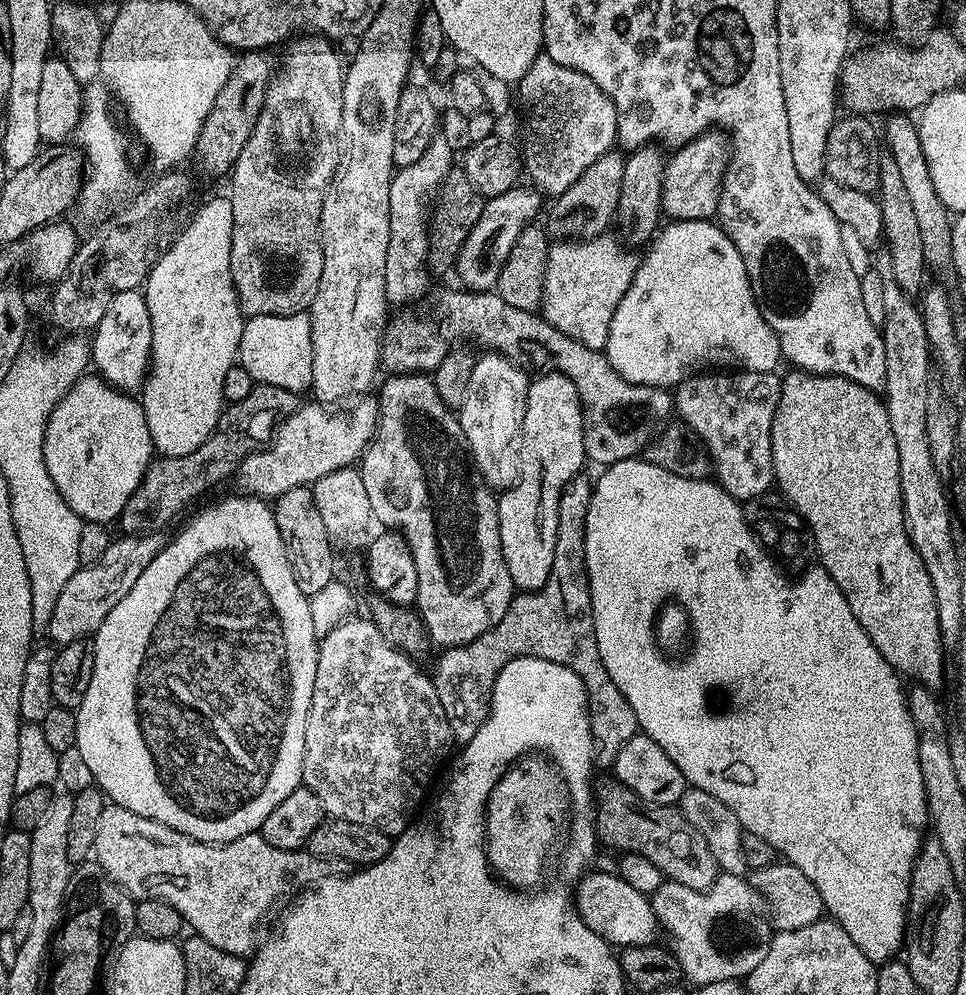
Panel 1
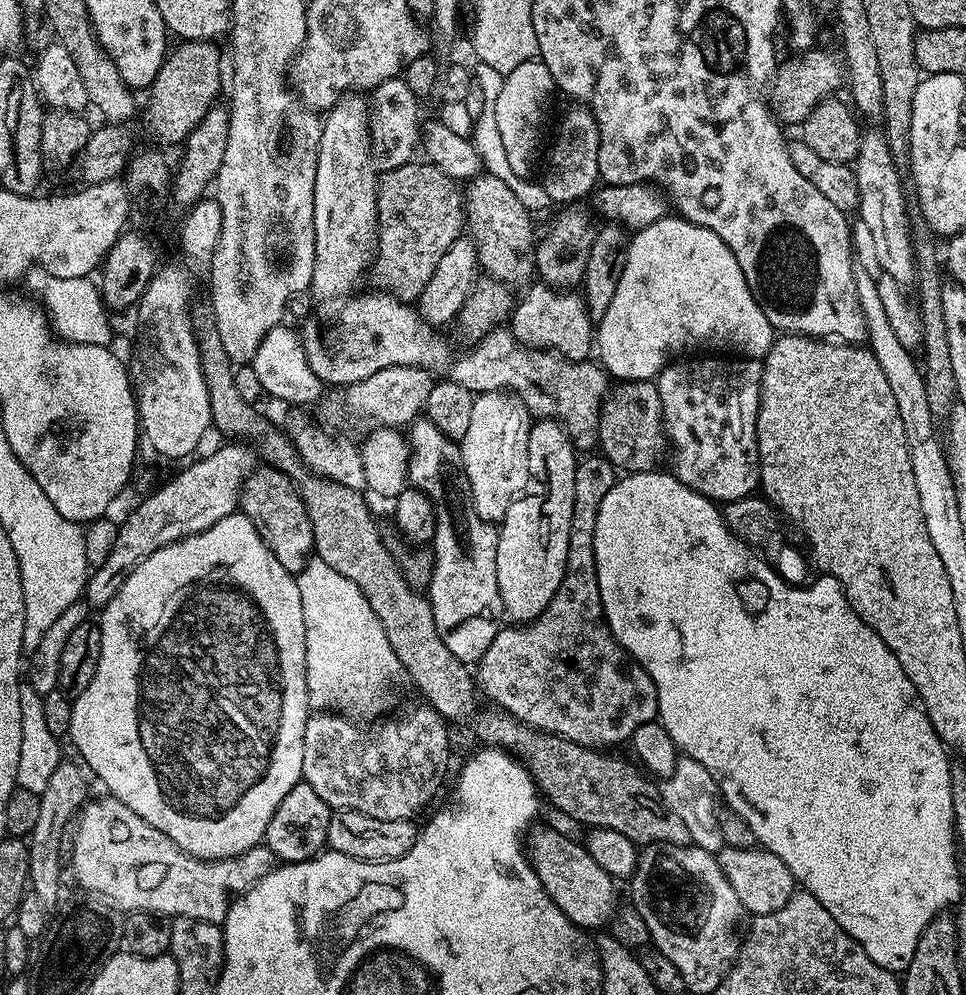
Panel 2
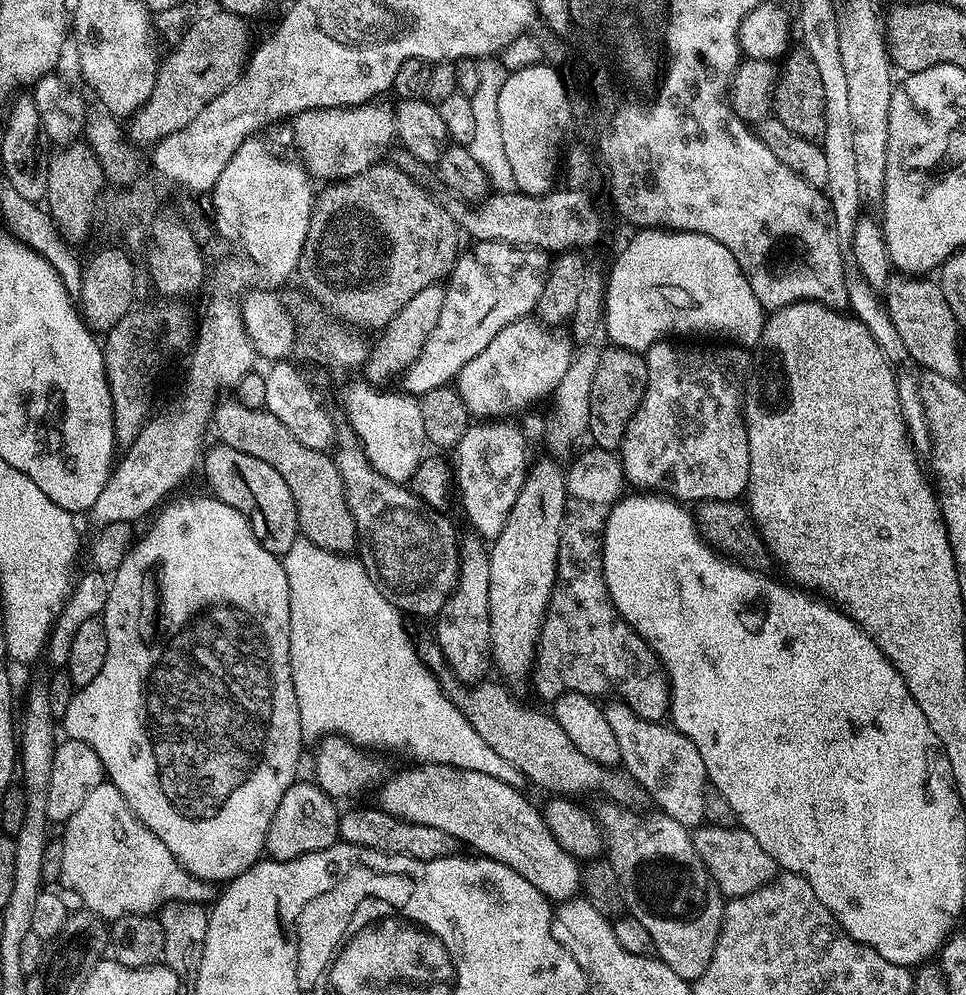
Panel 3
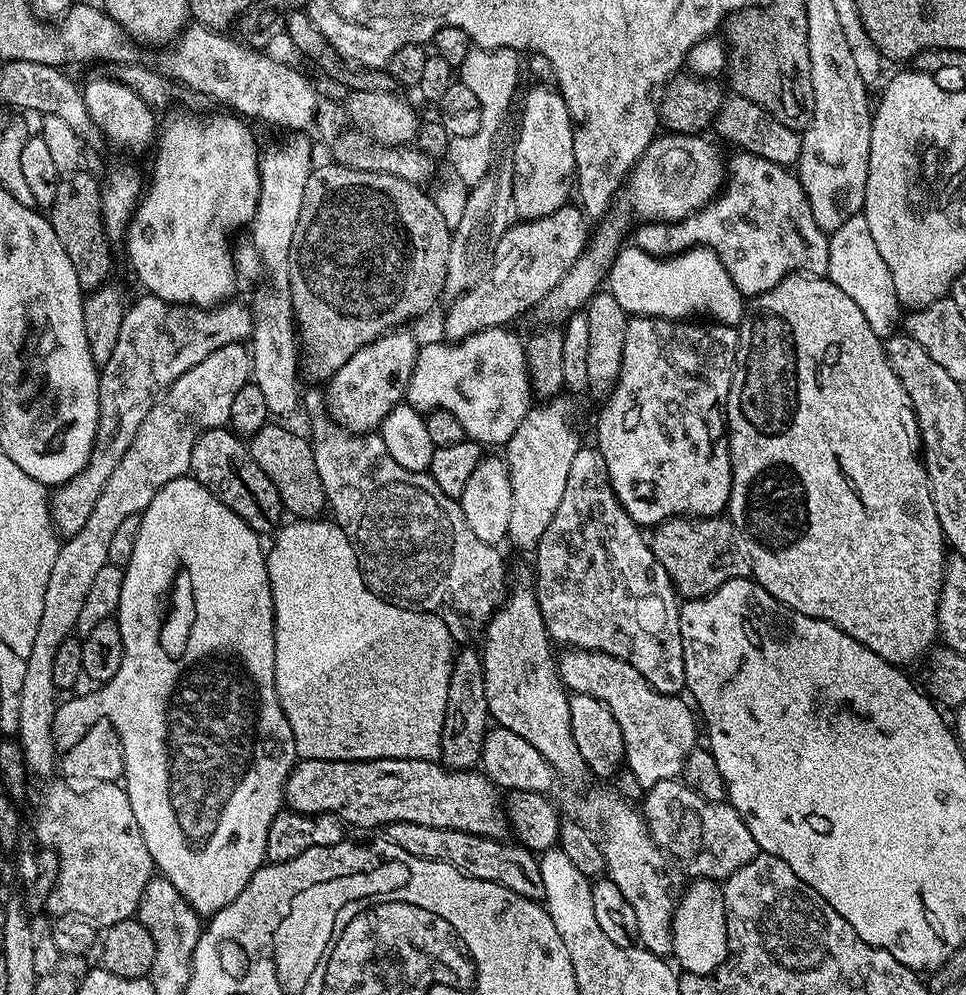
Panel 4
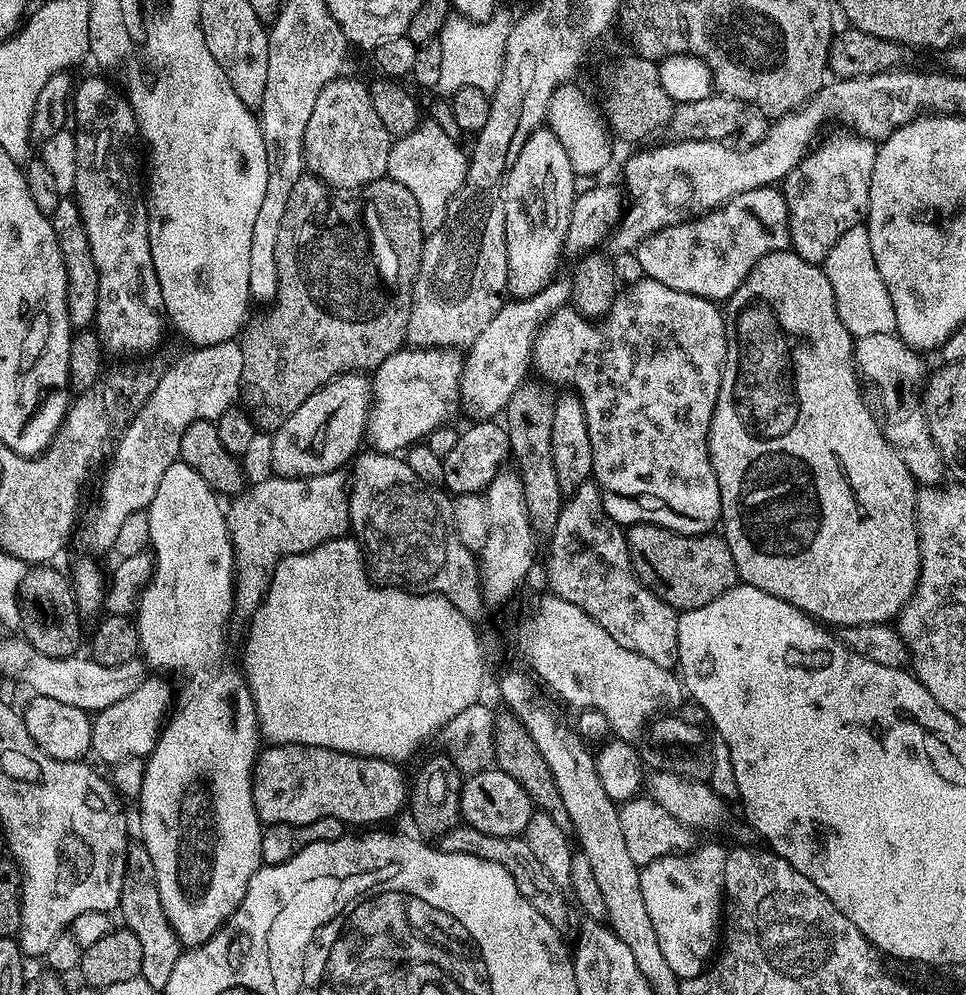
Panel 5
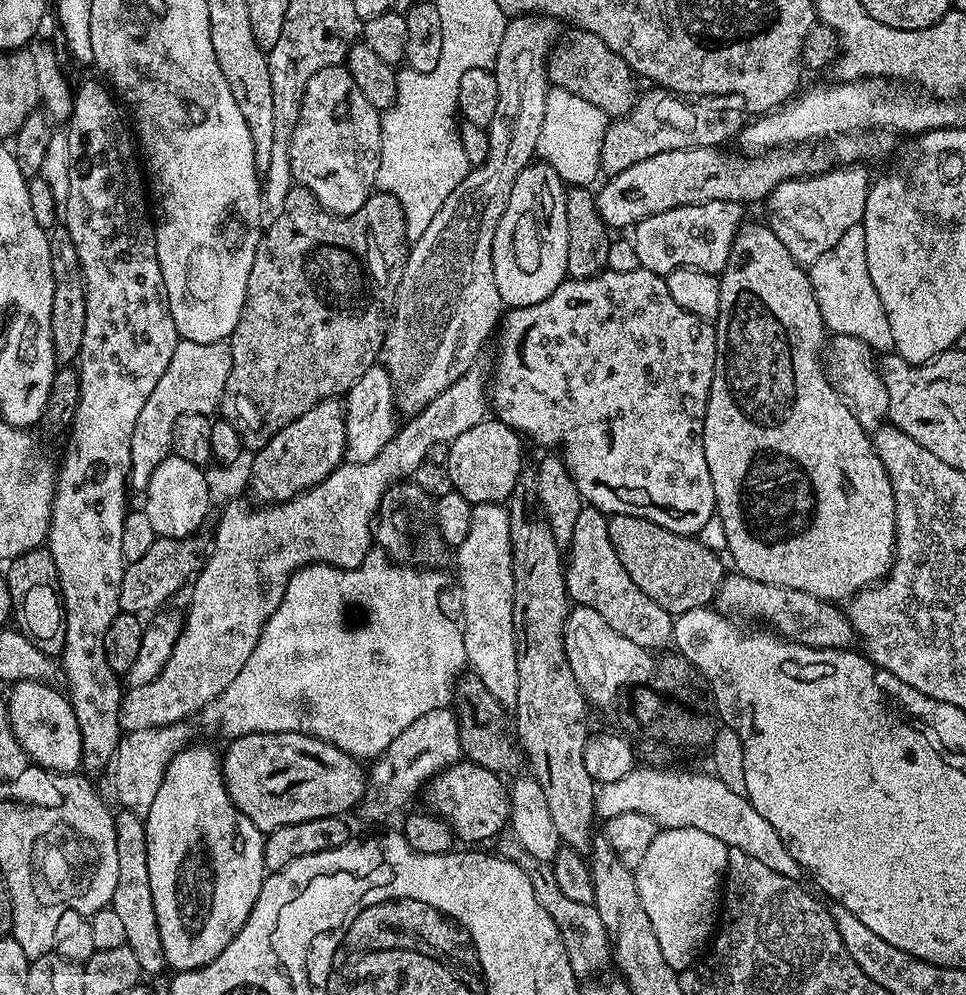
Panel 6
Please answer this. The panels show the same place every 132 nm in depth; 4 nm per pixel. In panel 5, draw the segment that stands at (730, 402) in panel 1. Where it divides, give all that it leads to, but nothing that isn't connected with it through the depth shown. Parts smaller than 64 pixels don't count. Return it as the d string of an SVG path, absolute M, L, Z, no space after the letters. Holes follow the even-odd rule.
M647 278L629 283L625 288L628 288L625 292L624 289L617 291L614 306L602 322L604 332L599 325L585 320L579 312L571 307L566 306L557 312L536 336L536 345L532 351L532 363L535 371L540 371L541 373L537 373L547 381L555 382L557 385L559 385L558 383L564 384L560 386L571 386L571 389L578 393L580 401L584 404L586 426L590 426L590 446L594 446L592 476L601 490L600 497L604 503L606 514L610 514L610 518L614 518L614 522L621 526L657 524L687 536L702 536L711 533L715 529L712 527L717 527L720 519L718 478L714 474L714 466L710 462L708 435L716 413L718 390L722 382L722 370L728 349L728 331L724 325L724 313L711 300L694 294L686 294L682 290L670 290L670 286L662 286L662 282L654 282Z

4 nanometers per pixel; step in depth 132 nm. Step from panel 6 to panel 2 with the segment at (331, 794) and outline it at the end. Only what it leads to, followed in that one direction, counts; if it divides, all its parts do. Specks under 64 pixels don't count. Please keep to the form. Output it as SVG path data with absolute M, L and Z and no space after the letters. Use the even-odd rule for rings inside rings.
M541 826L534 832L527 837L526 855L546 894L550 894L554 906L558 906L558 910L562 910L562 914L566 914L566 918L570 918L570 922L581 930L600 928L603 924L605 927L618 907L617 881L613 880L610 874L606 874L606 870L602 870L602 866L598 866L594 858L590 858L583 843L562 838L558 830L547 826Z

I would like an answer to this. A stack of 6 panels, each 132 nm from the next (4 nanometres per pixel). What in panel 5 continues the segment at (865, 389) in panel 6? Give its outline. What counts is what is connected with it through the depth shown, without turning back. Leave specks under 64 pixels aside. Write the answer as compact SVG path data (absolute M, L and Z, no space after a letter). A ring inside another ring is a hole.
M895 332L890 334L866 334L854 344L858 372L865 381L876 384L880 400L888 413L882 416L884 436L898 450L906 470L916 479L917 485L934 488L946 480L944 459L939 446L934 442L924 409L922 389L926 384L924 360L917 349L907 344Z

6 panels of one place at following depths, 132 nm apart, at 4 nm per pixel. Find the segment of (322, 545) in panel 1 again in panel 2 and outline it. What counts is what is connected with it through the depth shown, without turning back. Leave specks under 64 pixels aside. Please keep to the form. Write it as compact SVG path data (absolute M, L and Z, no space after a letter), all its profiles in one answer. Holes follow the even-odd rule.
M260 466L253 470L244 479L240 489L239 511L246 518L250 518L250 522L254 522L258 534L264 539L264 545L272 551L274 558L278 558L278 562L282 562L287 572L299 574L308 561L313 559L314 530L310 526L310 514L306 514L306 506L302 502L296 481L291 480L286 473L267 466Z

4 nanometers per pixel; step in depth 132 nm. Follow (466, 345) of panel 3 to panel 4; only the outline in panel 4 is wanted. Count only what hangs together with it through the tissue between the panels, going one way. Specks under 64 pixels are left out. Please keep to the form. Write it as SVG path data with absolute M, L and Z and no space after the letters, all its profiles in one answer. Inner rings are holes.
M575 203L563 204L554 214L537 220L516 222L498 242L483 278L468 292L451 301L444 316L444 332L449 341L459 342L484 328L511 325L515 316L536 305L562 282L566 270L584 253L590 239L590 224Z

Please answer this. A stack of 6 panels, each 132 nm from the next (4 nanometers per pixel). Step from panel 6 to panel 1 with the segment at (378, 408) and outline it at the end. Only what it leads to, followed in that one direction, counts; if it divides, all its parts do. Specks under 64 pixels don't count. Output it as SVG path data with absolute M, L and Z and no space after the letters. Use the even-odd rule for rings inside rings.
M603 234L561 239L556 242L560 244L553 243L549 247L546 262L542 303L544 319L550 322L550 326L562 330L562 334L599 352L603 352L608 341L614 310L618 310L618 302L622 302L641 261L623 239L613 236Z

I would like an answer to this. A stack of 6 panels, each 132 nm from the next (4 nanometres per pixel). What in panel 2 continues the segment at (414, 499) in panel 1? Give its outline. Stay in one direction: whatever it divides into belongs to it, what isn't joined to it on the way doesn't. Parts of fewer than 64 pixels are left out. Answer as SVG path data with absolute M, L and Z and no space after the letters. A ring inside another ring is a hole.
M426 418L413 420L406 435L408 437L407 483L426 493L432 505L436 507L436 529L430 541L432 577L426 595L434 610L434 622L438 626L438 634L442 634L442 642L446 642L446 650L450 650L450 654L454 654L454 658L458 658L463 664L472 666L480 661L482 654L486 654L486 650L492 646L505 619L502 594L498 594L498 528L497 525L478 518L478 510L474 510L470 482L462 466L459 443L446 438L446 434L442 434L442 430L438 430L438 426L434 426L434 422Z

